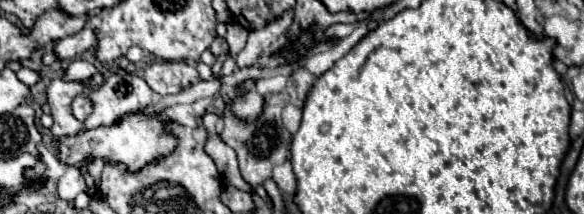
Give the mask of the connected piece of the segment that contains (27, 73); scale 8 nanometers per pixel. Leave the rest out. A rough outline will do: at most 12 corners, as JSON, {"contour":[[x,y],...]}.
{"contour":[[28,67],[18,71],[18,79],[30,87],[42,79],[38,71]]}

